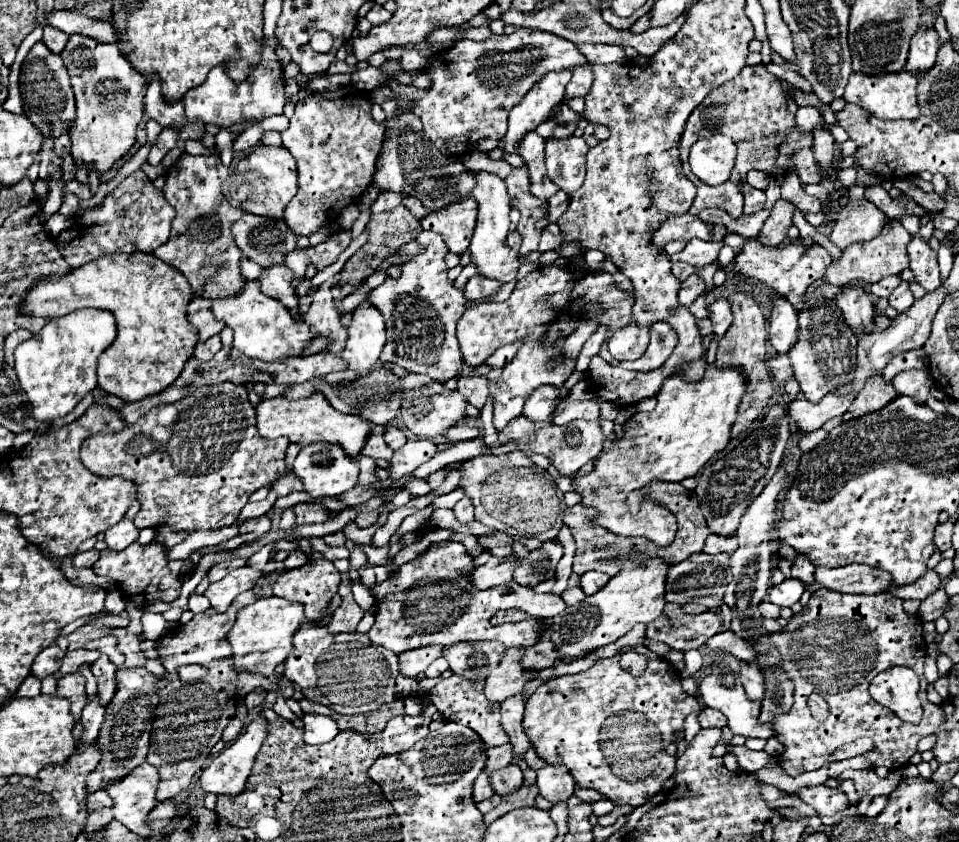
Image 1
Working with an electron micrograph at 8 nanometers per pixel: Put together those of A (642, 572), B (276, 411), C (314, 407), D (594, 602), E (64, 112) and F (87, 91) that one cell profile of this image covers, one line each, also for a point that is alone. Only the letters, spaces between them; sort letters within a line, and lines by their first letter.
A D
B C
E
F

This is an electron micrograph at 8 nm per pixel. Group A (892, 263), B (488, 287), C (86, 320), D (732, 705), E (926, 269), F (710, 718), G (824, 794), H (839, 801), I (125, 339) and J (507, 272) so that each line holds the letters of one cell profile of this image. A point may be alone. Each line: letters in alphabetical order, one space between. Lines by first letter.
A
B
C
D
E
F
G H
I
J

